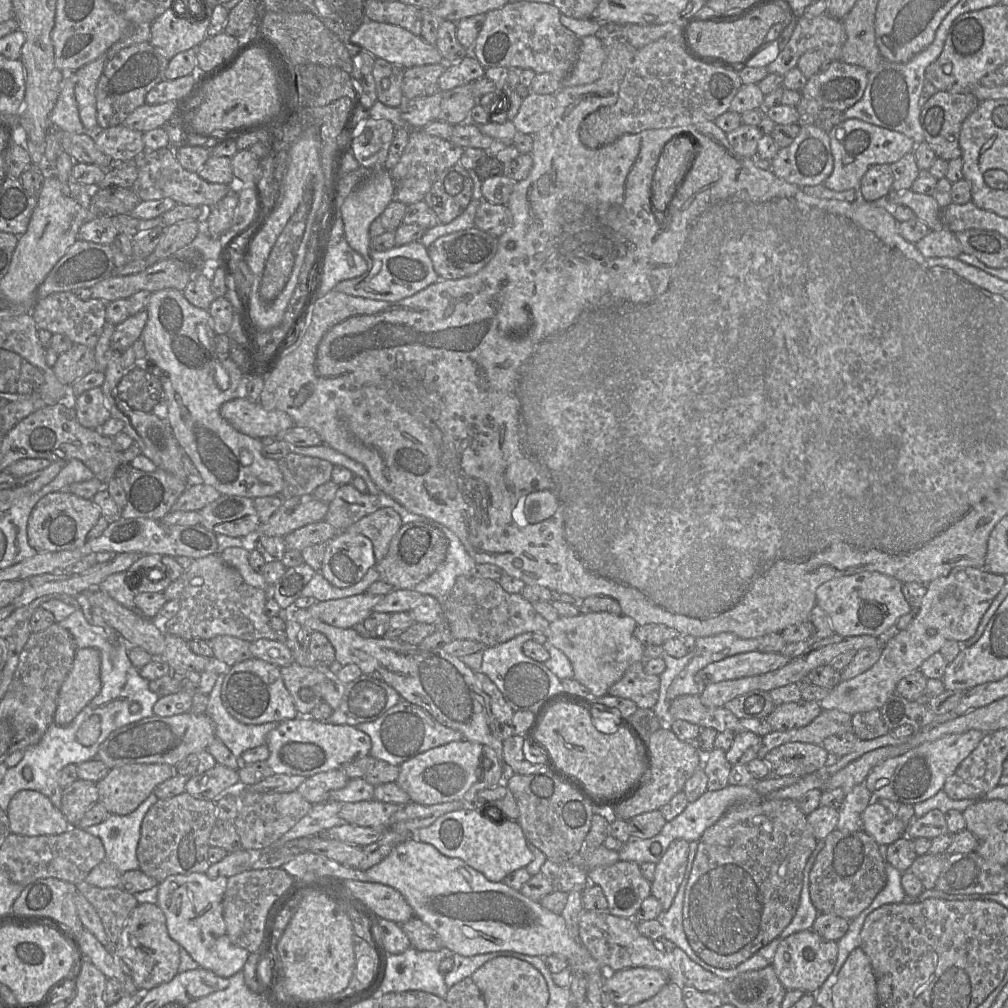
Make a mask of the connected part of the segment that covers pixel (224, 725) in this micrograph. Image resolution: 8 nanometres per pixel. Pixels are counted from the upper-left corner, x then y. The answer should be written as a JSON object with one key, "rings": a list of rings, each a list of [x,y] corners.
{"rings":[[[221,667],[221,674],[208,695],[206,713],[213,721],[216,738],[240,760],[246,750],[265,744],[270,731],[278,723],[244,724],[227,711],[221,699],[224,669]]]}

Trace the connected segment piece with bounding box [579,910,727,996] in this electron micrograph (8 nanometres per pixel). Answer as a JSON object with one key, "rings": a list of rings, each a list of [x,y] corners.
{"rings":[[[584,910],[579,916],[579,937],[581,943],[602,966],[602,974],[627,968],[649,967],[664,971],[671,981],[683,986],[691,986],[702,992],[717,993],[723,996],[727,980],[702,968],[676,944],[664,936],[651,939],[637,929],[634,918],[614,916],[609,911]]]}

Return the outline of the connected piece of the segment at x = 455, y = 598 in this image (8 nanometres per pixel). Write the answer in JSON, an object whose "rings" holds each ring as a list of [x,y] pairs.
{"rings":[[[459,576],[450,592],[442,602],[443,618],[450,628],[454,639],[470,639],[492,647],[511,640],[524,633],[542,633],[546,636],[549,622],[532,606],[531,602],[519,593],[506,592],[497,581],[474,576]]]}

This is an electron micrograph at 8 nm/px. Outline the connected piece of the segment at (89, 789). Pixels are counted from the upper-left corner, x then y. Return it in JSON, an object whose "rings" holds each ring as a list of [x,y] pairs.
{"rings":[[[77,779],[62,790],[61,811],[70,826],[77,826],[87,809],[97,801],[96,783]]]}

